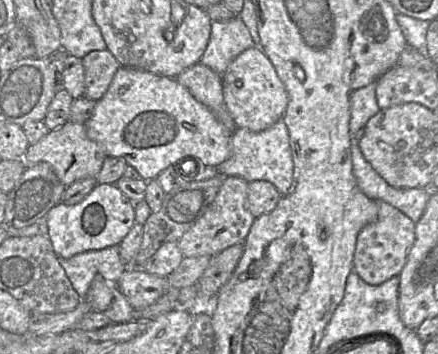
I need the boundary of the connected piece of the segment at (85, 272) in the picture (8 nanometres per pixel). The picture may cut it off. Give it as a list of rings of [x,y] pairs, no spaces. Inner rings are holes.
[[[119,245],[78,253],[71,258],[58,258],[66,276],[81,299],[85,299],[96,275],[117,283],[128,265],[122,260]]]

